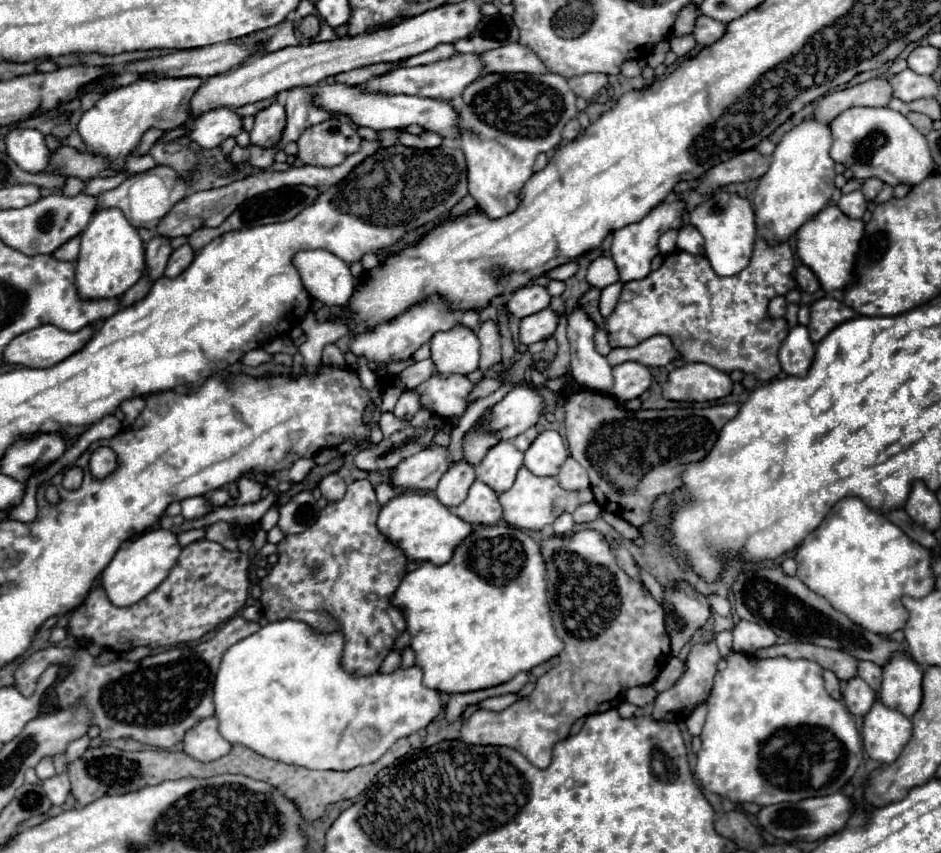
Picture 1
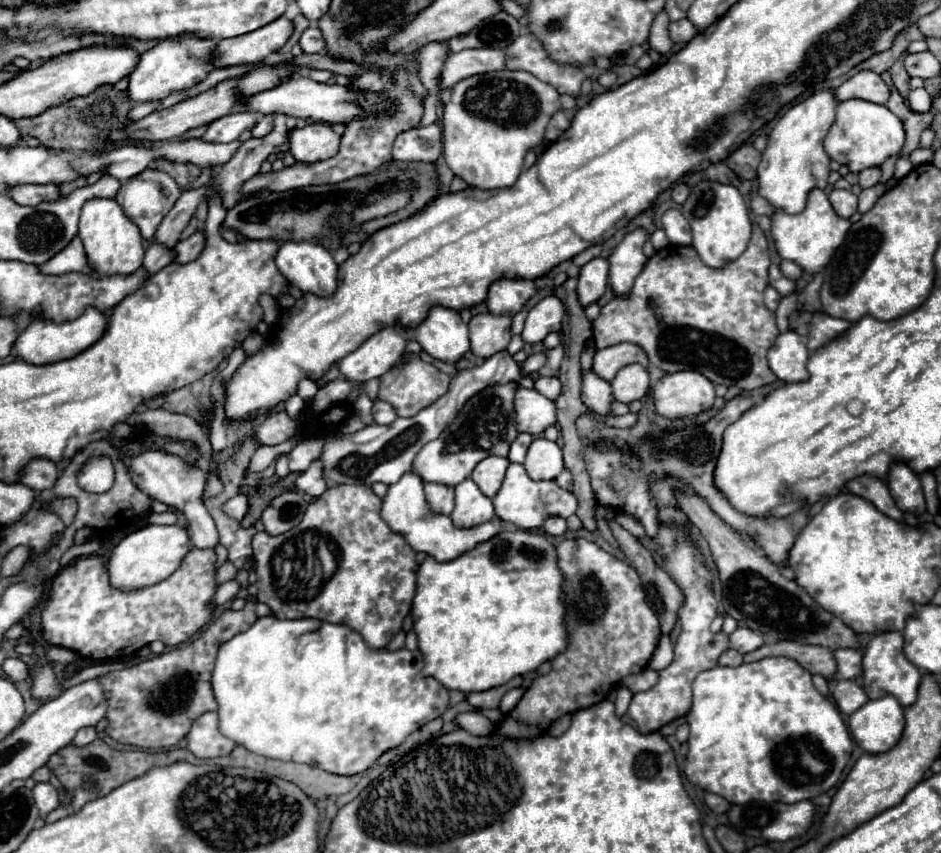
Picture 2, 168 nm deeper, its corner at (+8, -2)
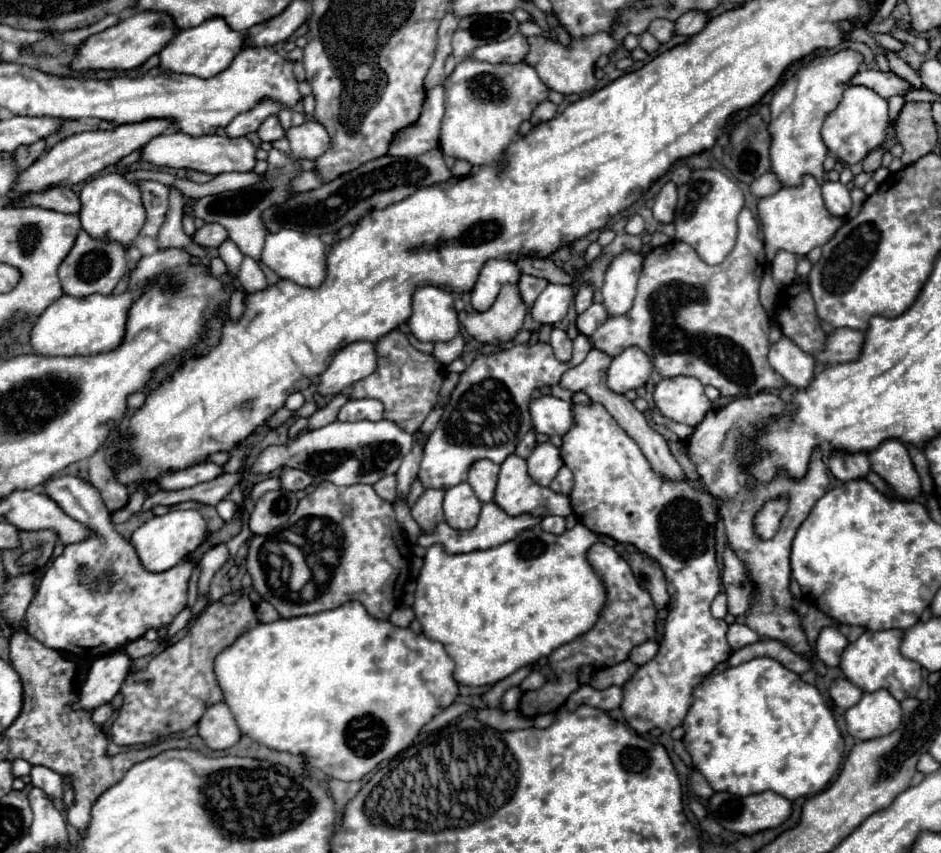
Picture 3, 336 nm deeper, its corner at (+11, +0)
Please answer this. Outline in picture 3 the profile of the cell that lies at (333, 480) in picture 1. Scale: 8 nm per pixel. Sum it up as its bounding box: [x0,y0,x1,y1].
[279,468,311,492]

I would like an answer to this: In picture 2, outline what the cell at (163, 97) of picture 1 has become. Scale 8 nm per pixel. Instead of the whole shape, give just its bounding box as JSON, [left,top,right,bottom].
[126,34,216,102]

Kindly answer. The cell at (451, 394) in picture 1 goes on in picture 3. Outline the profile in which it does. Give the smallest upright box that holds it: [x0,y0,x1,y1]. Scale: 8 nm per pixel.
[349,330,443,432]

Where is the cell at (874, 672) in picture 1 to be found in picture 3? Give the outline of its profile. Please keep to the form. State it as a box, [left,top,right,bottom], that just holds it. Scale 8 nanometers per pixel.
[815,626,849,668]

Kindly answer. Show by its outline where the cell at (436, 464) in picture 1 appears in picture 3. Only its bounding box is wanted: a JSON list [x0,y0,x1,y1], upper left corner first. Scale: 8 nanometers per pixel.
[419,334,589,490]

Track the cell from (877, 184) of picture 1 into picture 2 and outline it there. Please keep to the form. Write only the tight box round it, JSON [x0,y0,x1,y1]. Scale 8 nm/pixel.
[858,168,880,188]

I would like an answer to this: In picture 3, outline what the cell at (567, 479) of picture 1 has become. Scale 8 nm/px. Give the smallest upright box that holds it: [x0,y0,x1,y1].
[549,466,573,496]

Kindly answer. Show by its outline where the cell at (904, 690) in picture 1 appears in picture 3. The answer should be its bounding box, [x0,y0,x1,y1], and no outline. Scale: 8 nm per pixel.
[839,630,921,700]

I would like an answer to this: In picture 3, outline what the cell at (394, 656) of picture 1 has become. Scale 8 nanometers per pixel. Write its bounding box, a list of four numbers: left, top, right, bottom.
[389,606,415,628]

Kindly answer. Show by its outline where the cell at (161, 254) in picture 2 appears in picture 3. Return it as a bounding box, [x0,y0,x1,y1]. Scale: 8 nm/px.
[157,186,205,258]

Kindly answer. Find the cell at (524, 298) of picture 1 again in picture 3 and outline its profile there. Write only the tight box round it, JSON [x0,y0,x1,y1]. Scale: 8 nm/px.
[471,260,521,312]

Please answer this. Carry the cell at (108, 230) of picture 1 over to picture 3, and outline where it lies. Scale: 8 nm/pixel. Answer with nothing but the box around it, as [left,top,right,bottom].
[81,172,145,246]

